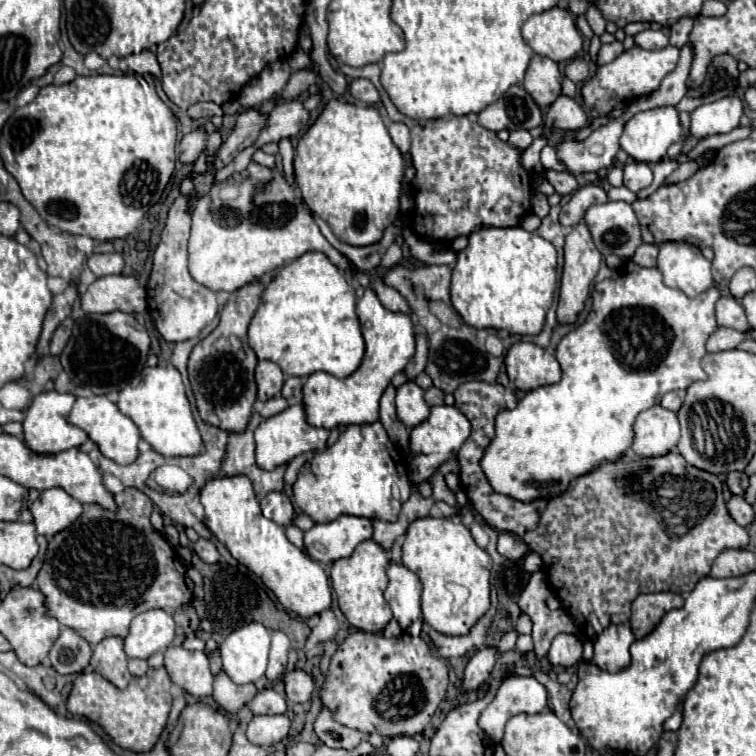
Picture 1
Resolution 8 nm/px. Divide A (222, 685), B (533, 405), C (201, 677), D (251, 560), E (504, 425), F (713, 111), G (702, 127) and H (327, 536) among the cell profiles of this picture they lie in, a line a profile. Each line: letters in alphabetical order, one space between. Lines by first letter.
A
B E
C
D
F G
H

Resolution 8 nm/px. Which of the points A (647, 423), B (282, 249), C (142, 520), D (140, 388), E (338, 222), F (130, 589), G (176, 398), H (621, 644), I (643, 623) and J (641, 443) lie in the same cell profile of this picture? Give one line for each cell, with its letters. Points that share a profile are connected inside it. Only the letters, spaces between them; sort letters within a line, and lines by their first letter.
A J
B
C F
D G
E
H
I

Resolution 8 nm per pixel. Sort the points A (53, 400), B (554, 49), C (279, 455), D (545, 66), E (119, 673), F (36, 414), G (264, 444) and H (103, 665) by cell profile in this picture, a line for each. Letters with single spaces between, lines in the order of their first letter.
A F
B
C G
D
E H

